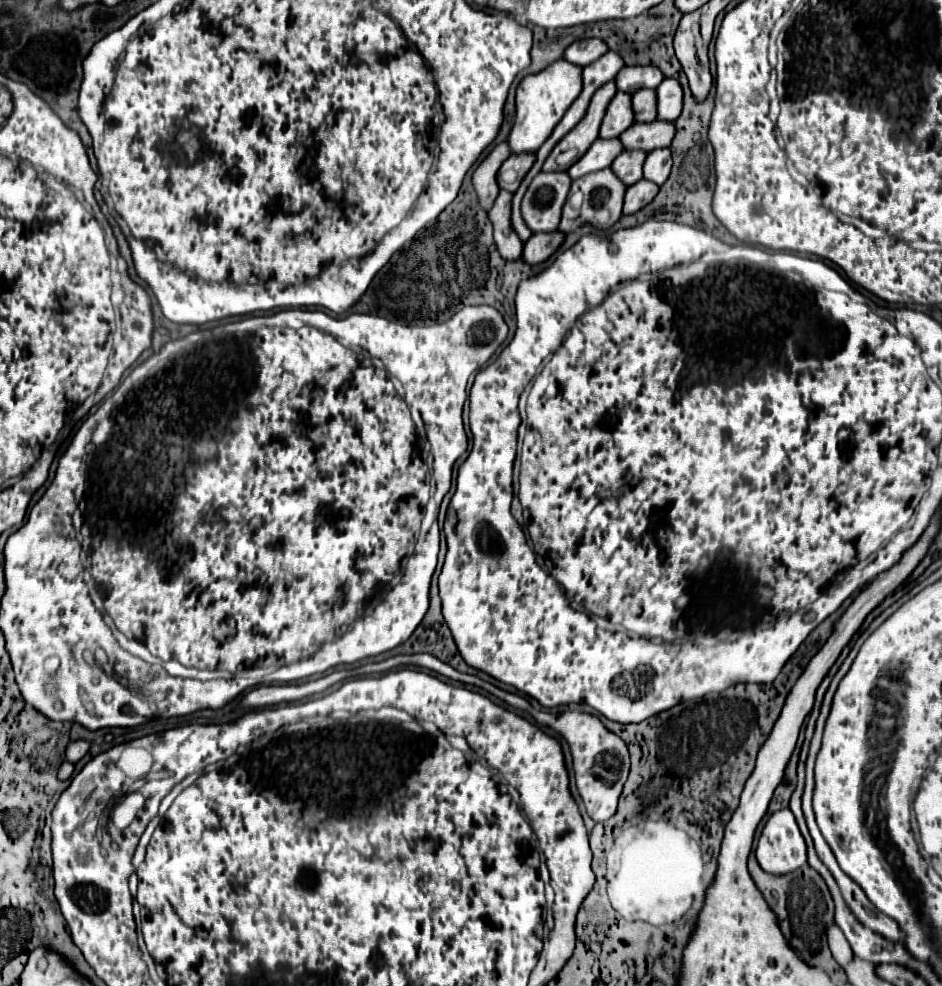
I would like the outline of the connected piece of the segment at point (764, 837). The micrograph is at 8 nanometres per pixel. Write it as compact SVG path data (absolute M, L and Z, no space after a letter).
M790 809L776 811L758 841L756 859L770 875L786 875L806 863L806 843Z

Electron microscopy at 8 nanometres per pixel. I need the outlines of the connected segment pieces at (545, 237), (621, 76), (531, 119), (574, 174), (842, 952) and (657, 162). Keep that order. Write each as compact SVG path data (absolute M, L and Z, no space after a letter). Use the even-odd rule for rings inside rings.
M560 231L554 233L536 233L528 239L522 251L522 261L528 265L538 265L544 263L564 241L564 235Z
M622 67L614 81L616 81L618 91L632 93L640 87L656 89L662 83L662 79L664 75L656 67Z
M560 59L540 73L522 79L516 91L516 119L508 135L508 147L512 153L534 153L550 137L556 123L562 119L572 101L582 89L582 69Z
M596 139L592 143L592 147L568 169L570 179L578 179L578 177L584 177L588 173L610 167L620 151L622 151L622 145L618 139L612 139L612 141Z
M832 925L832 929L828 931L828 945L840 967L846 967L852 961L852 957L854 957L852 949L850 949L846 937L840 933L840 929L836 929L836 925Z
M670 149L650 151L644 161L644 179L652 181L656 185L662 185L670 175L670 167L672 167ZM668 161L670 161L670 165L668 165Z

